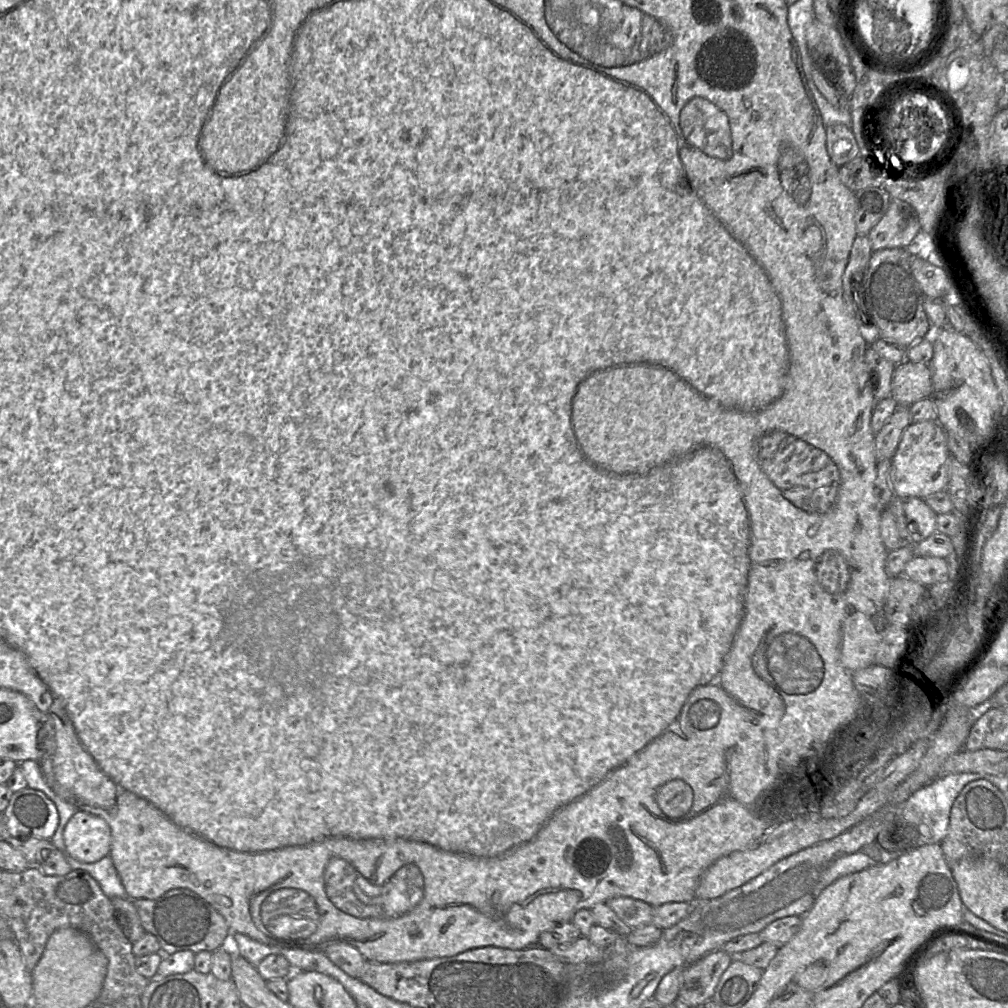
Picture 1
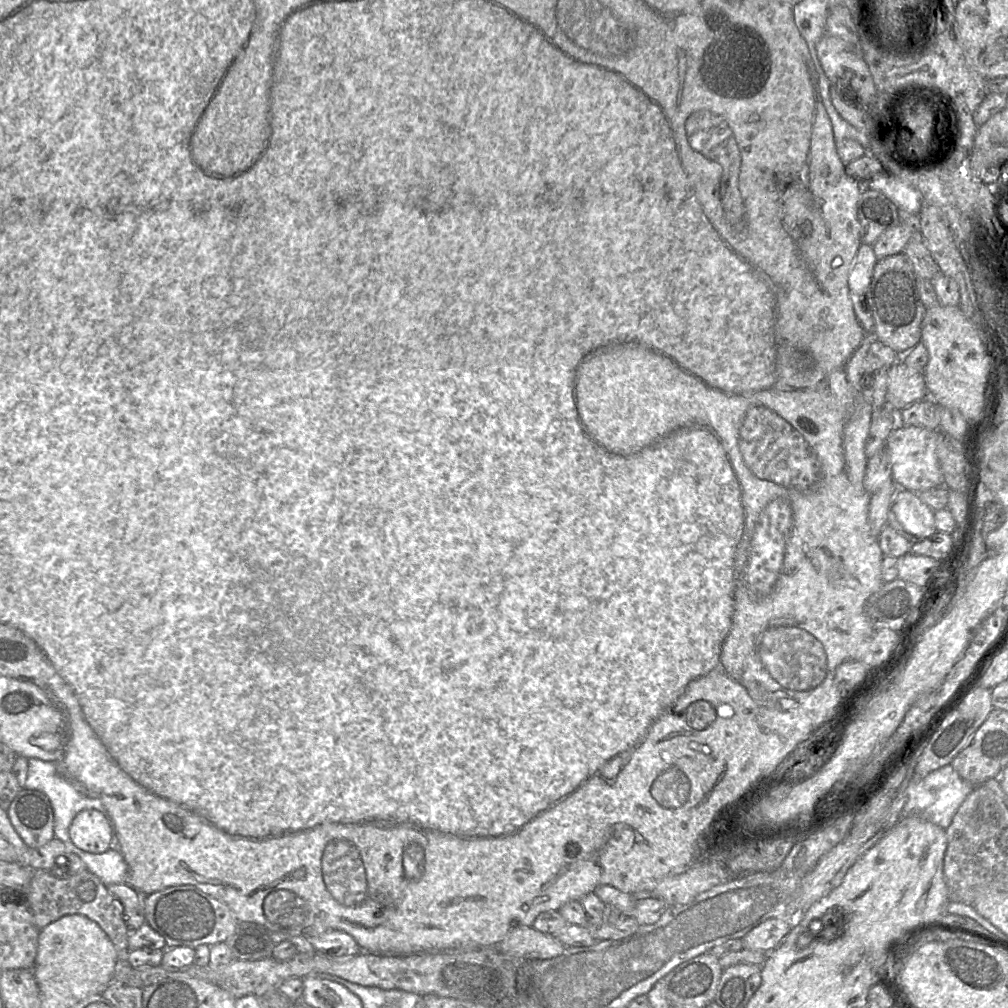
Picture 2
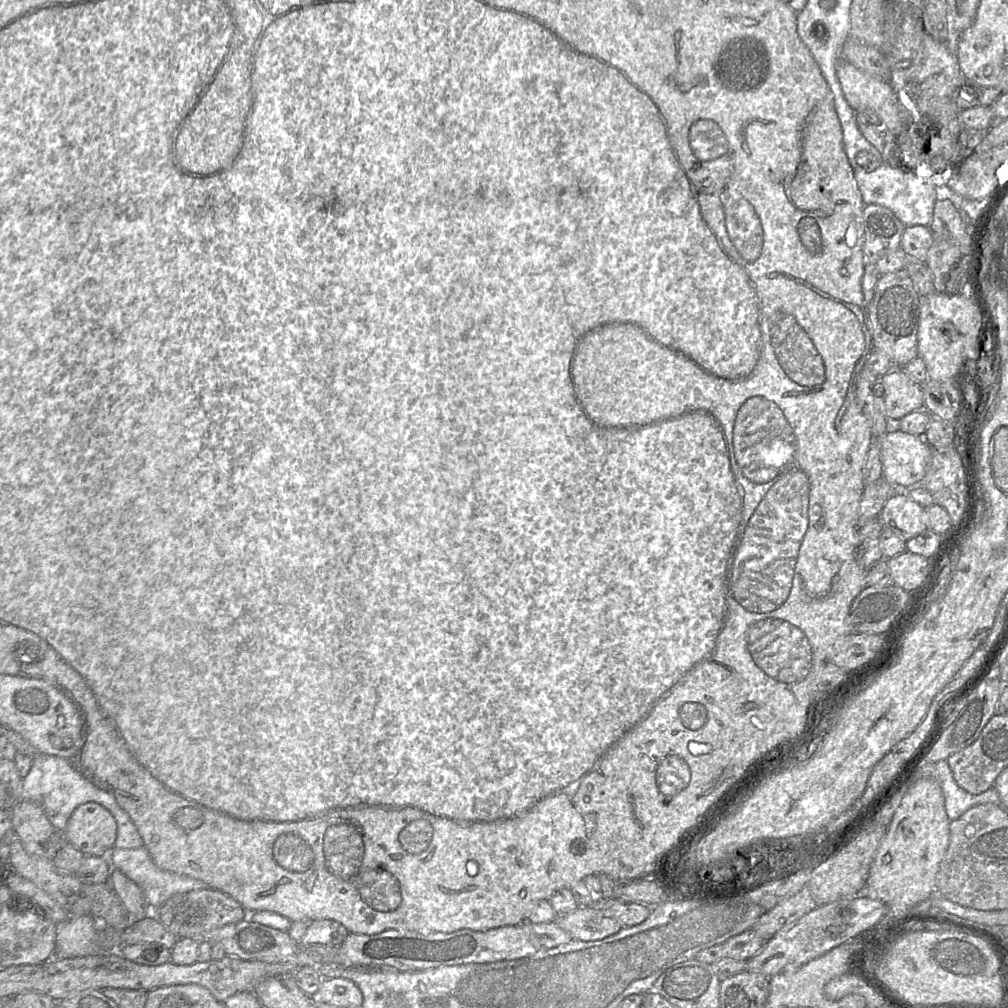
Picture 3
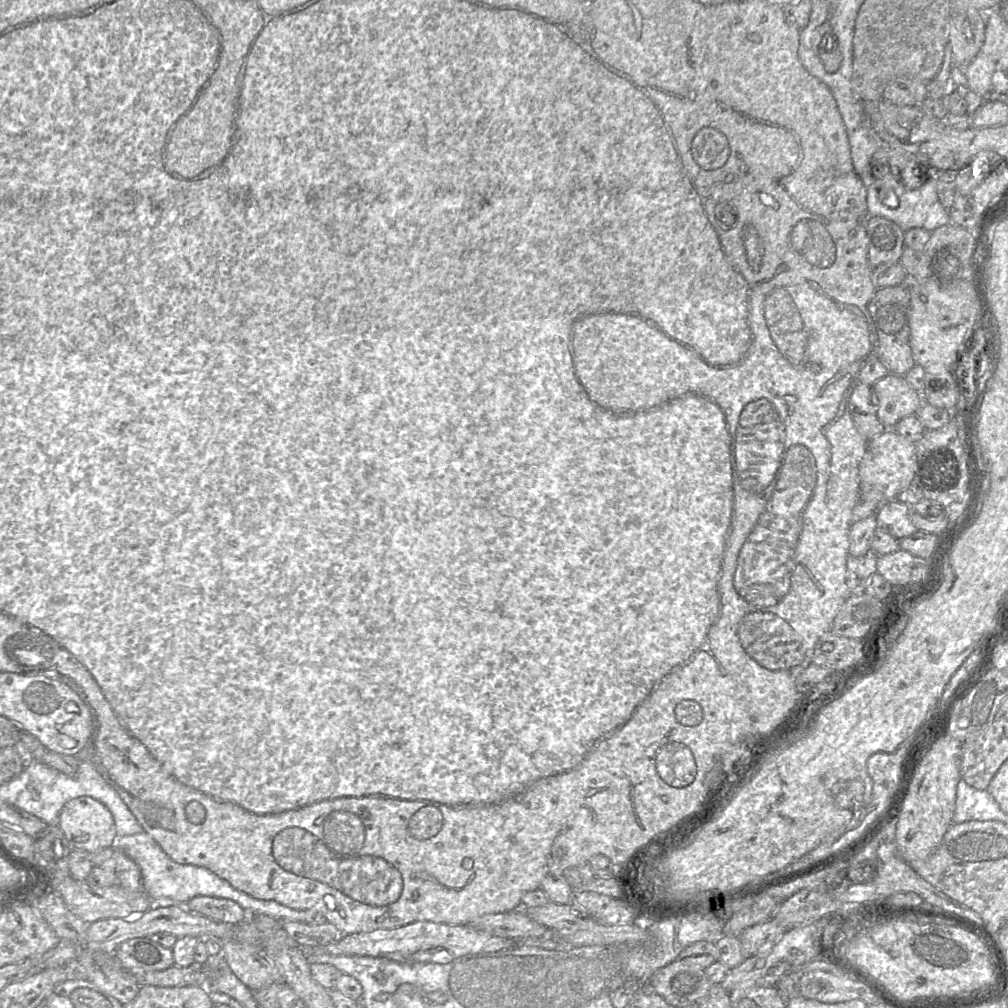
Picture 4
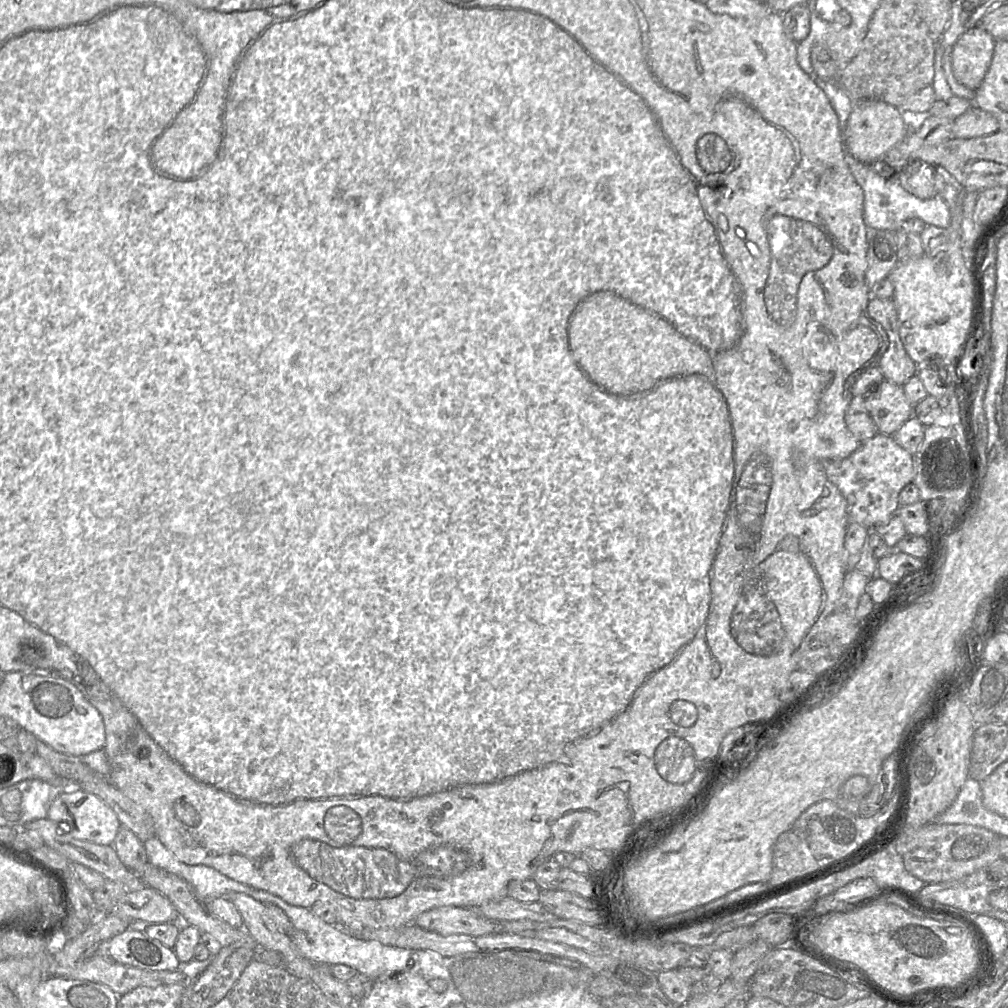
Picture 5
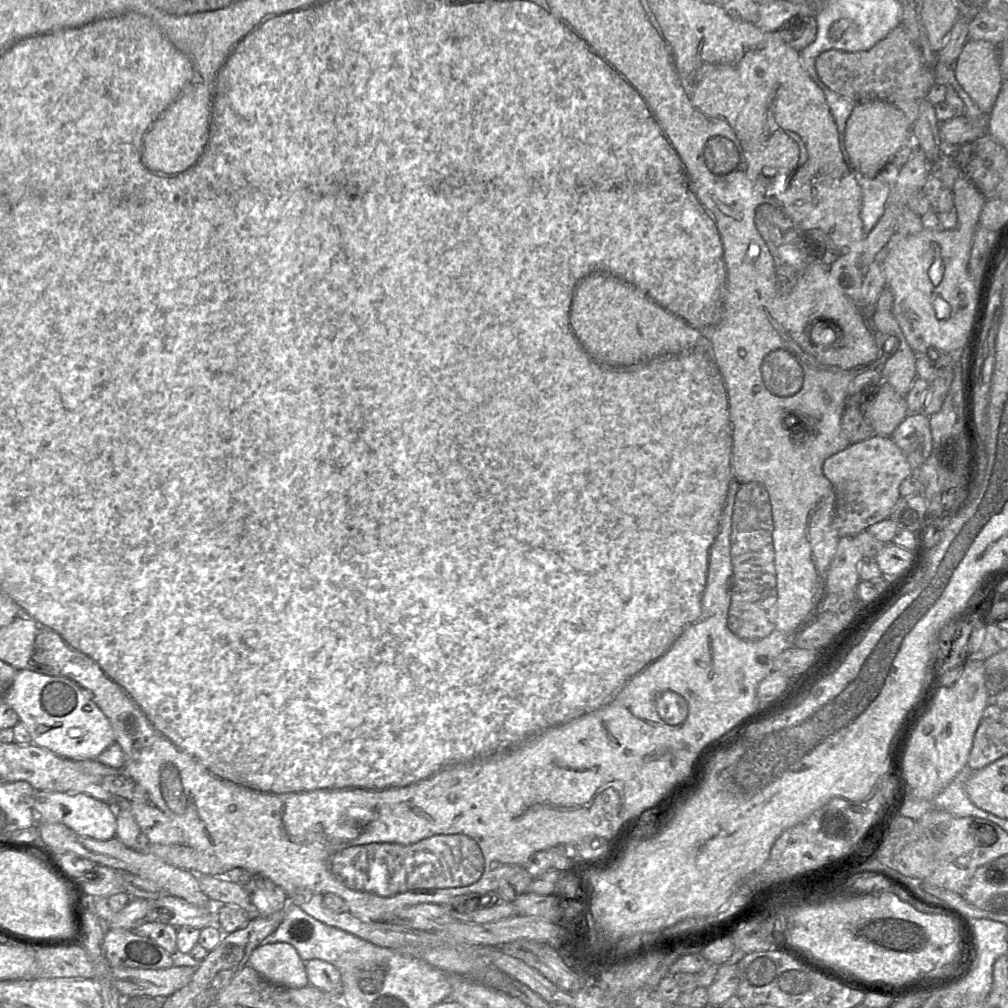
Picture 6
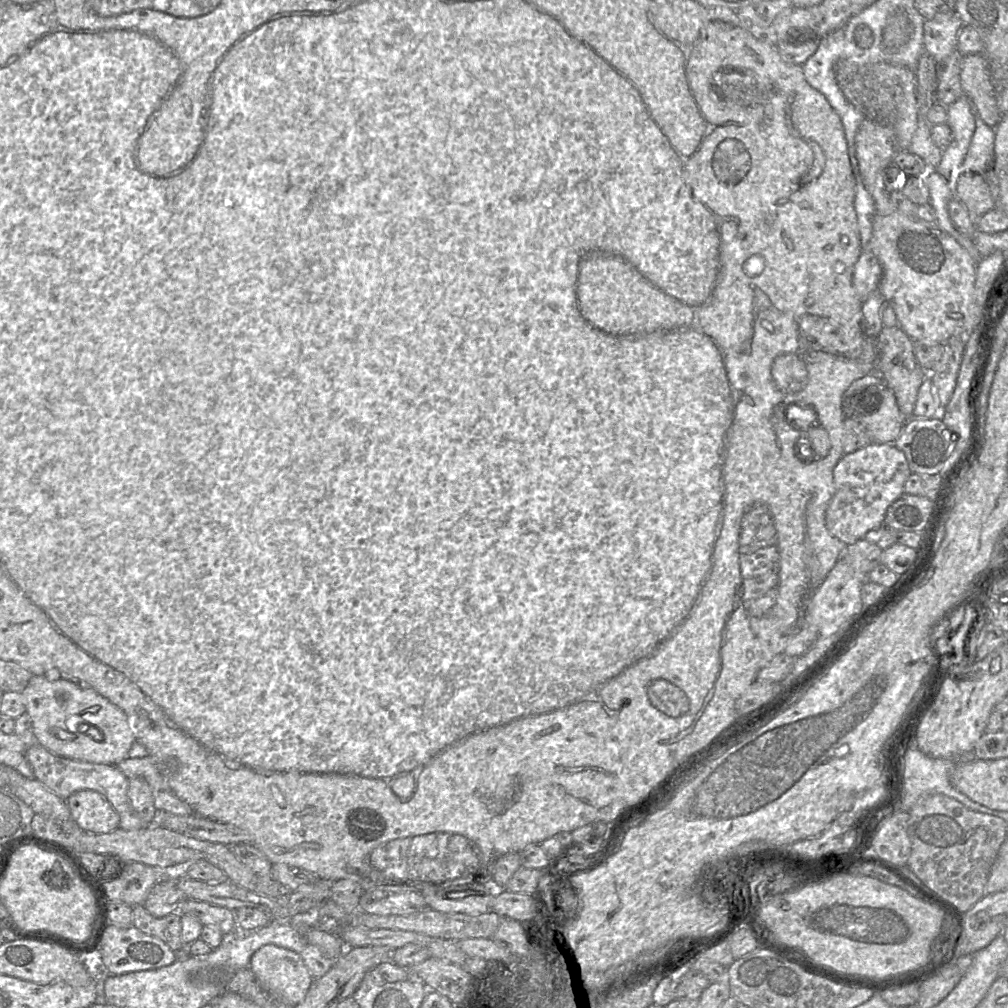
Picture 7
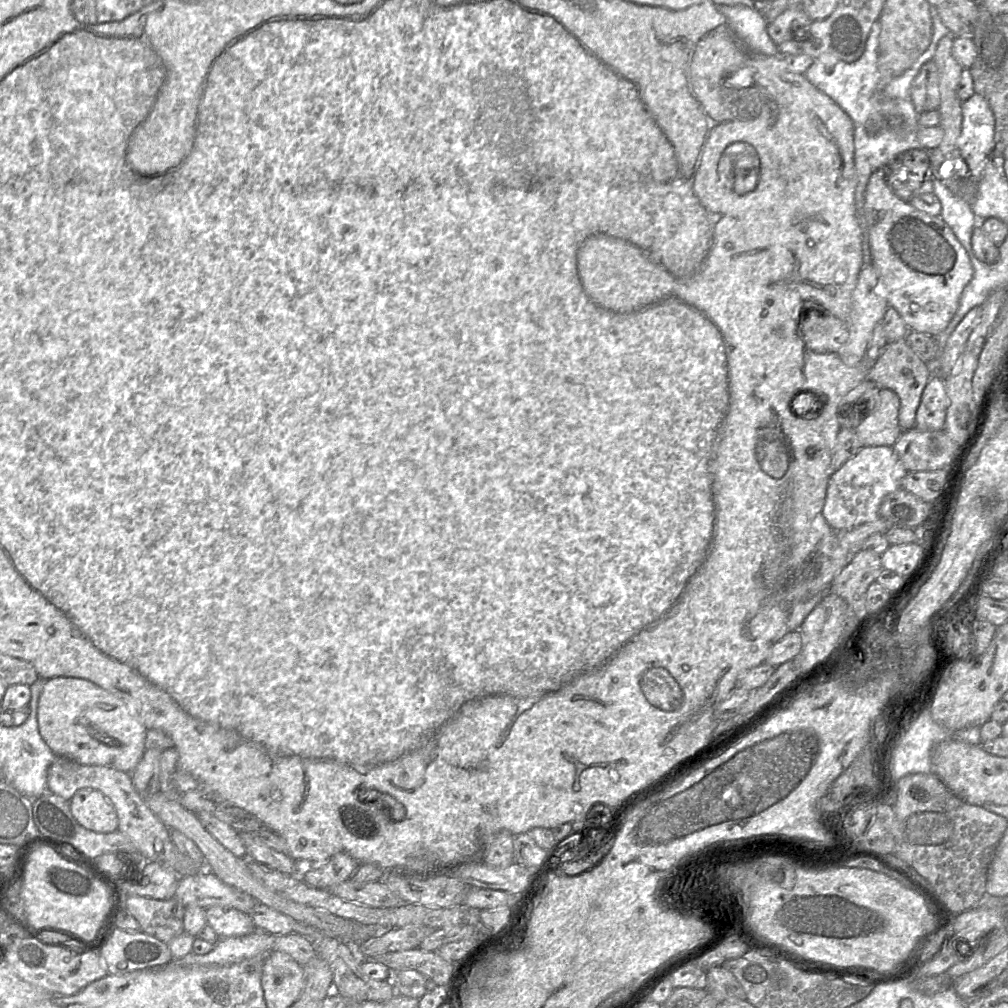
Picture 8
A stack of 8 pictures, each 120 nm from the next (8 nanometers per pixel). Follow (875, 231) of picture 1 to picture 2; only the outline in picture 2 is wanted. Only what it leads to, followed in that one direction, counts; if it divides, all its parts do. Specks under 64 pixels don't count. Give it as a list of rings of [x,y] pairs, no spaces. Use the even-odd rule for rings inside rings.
[[[899,210],[899,221],[897,226],[884,231],[872,244],[877,260],[903,252],[912,234],[919,230],[919,214]]]

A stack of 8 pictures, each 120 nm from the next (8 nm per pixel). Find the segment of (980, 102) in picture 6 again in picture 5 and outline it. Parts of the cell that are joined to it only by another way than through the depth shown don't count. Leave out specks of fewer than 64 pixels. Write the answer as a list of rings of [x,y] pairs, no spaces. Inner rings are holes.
[[[981,26],[964,33],[952,48],[952,70],[959,83],[976,91],[993,58],[996,39]]]

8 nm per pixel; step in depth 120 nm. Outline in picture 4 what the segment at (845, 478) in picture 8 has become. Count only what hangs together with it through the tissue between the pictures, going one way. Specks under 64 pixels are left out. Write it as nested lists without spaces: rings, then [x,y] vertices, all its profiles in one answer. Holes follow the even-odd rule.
[[[886,429],[868,441],[866,452],[859,465],[859,478],[863,486],[873,486],[881,491],[884,502],[897,499],[913,481],[915,474],[915,443],[899,435],[894,429]]]

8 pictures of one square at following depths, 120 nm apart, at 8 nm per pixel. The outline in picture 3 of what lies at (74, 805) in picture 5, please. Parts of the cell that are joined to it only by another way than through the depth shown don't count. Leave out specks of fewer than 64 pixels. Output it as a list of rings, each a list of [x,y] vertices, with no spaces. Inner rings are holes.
[[[95,802],[78,806],[65,828],[68,843],[84,855],[106,857],[114,848],[116,822],[110,812]]]

